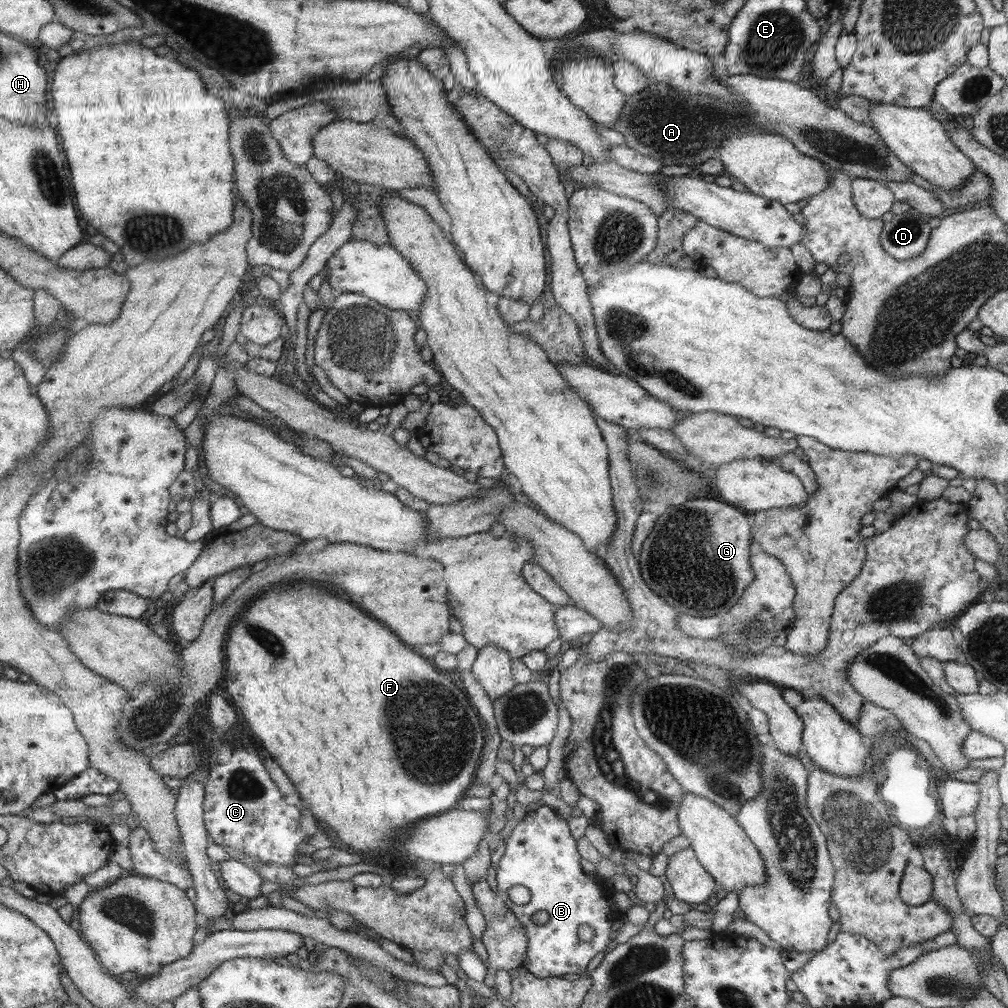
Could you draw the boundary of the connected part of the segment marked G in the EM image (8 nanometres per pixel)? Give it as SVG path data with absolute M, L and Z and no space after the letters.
M676 500L669 504L656 518L657 526L653 526L653 534L645 538L645 546L641 547L639 572L647 588L651 588L663 602L675 608L681 614L697 614L697 616L721 616L739 600L745 588L752 584L754 571L749 568L750 556L747 550L751 526L739 509L731 508L723 502L715 500Z

